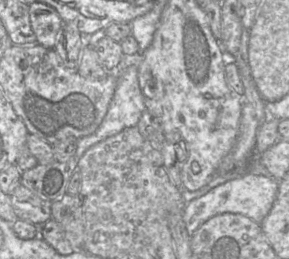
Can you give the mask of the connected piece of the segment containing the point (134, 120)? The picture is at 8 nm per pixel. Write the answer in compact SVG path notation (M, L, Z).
M137 57L124 58L123 65L118 71L117 87L109 109L93 134L78 139L76 158L80 159L94 144L126 128L137 126L145 110L138 80Z

